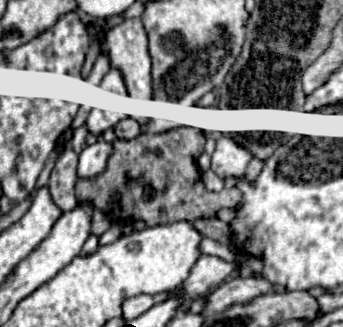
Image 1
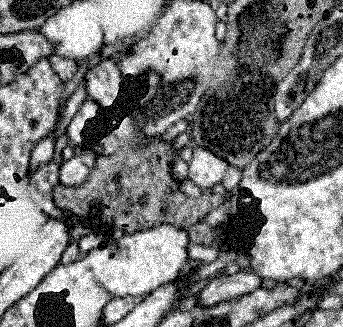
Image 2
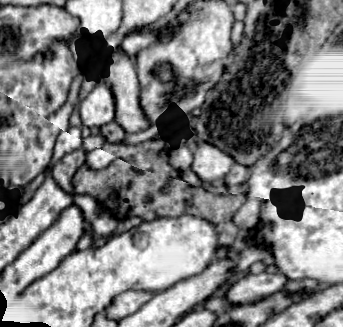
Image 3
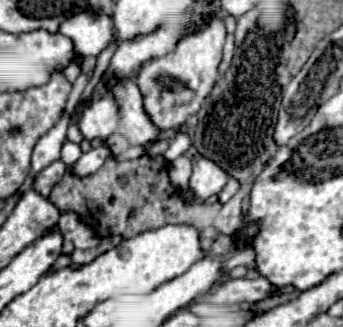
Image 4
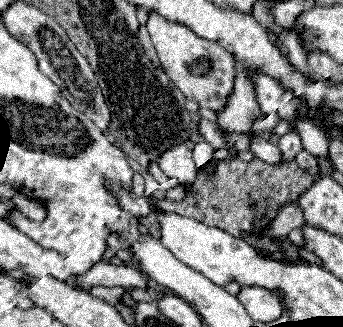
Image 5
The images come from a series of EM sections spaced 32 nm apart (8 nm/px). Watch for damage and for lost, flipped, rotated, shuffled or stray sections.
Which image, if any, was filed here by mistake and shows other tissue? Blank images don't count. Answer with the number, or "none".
none

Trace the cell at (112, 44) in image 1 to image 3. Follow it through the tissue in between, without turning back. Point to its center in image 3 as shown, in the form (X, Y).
(120, 73)

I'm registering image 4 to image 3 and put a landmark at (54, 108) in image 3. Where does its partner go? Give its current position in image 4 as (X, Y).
(48, 128)

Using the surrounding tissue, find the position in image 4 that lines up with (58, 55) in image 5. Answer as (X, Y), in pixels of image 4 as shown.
(320, 74)

